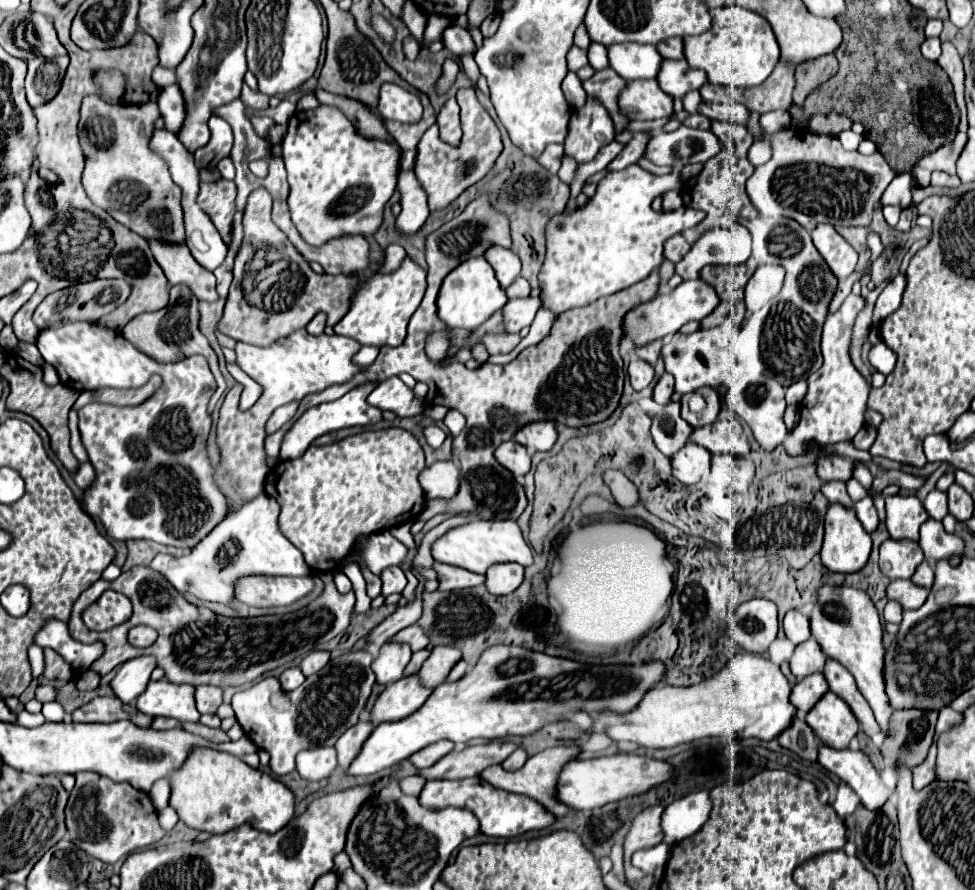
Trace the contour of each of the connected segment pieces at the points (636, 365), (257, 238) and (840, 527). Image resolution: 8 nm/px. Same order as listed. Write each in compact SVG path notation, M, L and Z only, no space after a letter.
M633 358L631 364L629 364L629 378L631 378L631 386L639 392L639 390L645 390L651 384L651 380L655 378L655 370L645 360Z
M259 188L249 196L247 218L243 218L243 226L245 242L241 246L241 254L235 258L235 278L223 318L219 322L219 332L239 342L269 346L275 340L305 328L317 312L325 312L329 326L335 326L349 310L349 294L355 280L371 274L371 270L365 270L357 276L315 274L307 260L271 220L271 196L265 188Z
M831 504L825 514L825 540L821 548L821 560L831 572L851 574L861 570L867 564L871 554L871 536L865 532L853 508L841 508L841 504Z

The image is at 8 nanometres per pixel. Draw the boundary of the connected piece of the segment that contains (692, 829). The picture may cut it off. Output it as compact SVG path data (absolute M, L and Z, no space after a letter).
M705 790L687 794L685 798L679 798L673 804L669 804L661 820L665 844L673 846L699 832L705 824L705 818L709 818L711 808L713 806L709 800L709 792Z

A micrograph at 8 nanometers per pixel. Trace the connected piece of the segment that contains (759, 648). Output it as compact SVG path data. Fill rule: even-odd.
M755 598L731 608L727 616L727 632L747 652L765 654L779 632L775 602Z

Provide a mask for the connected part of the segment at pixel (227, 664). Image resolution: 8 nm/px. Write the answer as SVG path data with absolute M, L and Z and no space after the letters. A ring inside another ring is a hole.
M135 566L133 570L123 572L115 582L97 580L93 586L89 586L73 605L69 632L73 638L85 644L103 642L105 652L91 664L91 670L95 670L99 676L109 674L117 664L129 658L151 654L157 658L157 666L165 670L169 682L191 686L209 684L219 688L243 686L263 676L265 672L289 664L299 656L305 656L307 652L315 650L315 644L325 644L349 628L355 608L355 592L351 590L347 594L341 594L333 584L331 574L319 576L325 582L325 592L315 602L297 612L261 618L223 618L215 616L207 608L187 604L183 594L179 594L159 572L151 570L149 566ZM107 588L125 594L133 602L133 618L125 624L145 624L159 632L155 644L149 648L133 648L129 642L125 642L125 624L107 632L91 632L85 628L82 612Z

